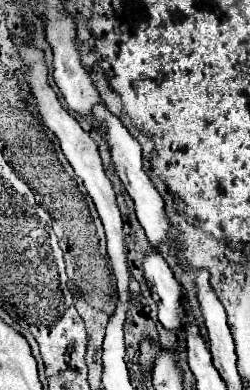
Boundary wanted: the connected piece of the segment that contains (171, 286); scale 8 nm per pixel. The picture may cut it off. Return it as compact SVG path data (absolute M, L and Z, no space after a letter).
M150 248L142 258L142 272L152 292L152 298L158 304L158 320L166 330L184 330L184 312L182 312L182 286L174 278L170 266L162 254Z

